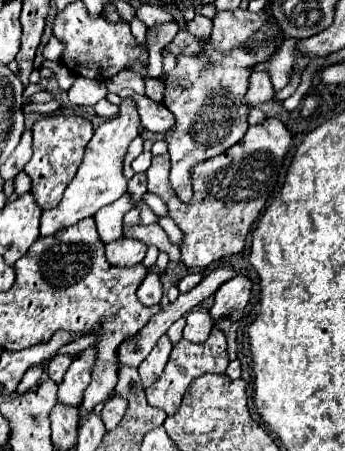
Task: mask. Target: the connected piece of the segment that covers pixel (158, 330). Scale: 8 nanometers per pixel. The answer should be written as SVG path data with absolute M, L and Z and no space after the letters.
M223 265L223 267L217 267L215 271L211 271L195 289L191 289L191 291L187 291L187 293L183 293L183 295L179 295L179 299L175 301L175 303L167 303L167 305L163 305L163 309L157 313L157 315L153 315L151 317L151 321L135 335L135 337L129 337L127 341L123 341L123 345L119 345L119 369L123 367L123 365L131 365L131 367L139 367L141 365L141 361L151 353L151 349L155 347L155 343L159 341L159 337L161 335L165 335L167 333L167 329L179 319L179 317L183 317L187 311L191 311L195 305L199 305L199 303L203 303L207 297L211 297L213 293L215 293L215 289L219 289L225 281L229 281L233 275L237 275L237 271L231 267L231 265Z

